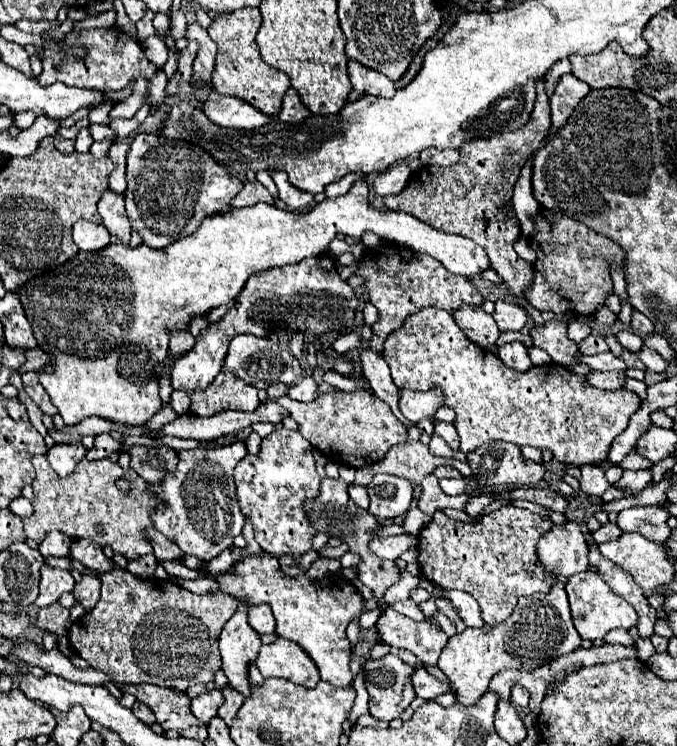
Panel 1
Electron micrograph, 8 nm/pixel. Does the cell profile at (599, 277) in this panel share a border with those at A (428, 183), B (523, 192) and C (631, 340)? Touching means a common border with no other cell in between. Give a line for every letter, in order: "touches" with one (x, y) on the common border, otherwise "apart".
A: touches (531, 284)
B: touches (534, 223)
C: apart

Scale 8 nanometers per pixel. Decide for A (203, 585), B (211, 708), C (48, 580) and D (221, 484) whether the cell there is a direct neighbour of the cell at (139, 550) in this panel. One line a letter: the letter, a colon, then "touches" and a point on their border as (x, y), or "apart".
A: apart
B: apart
C: apart
D: touches (154, 507)

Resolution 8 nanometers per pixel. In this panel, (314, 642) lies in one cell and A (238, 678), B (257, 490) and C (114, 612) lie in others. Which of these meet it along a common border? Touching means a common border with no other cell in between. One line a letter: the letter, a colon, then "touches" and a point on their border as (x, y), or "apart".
A: touches (244, 602)
B: touches (271, 555)
C: touches (228, 594)

